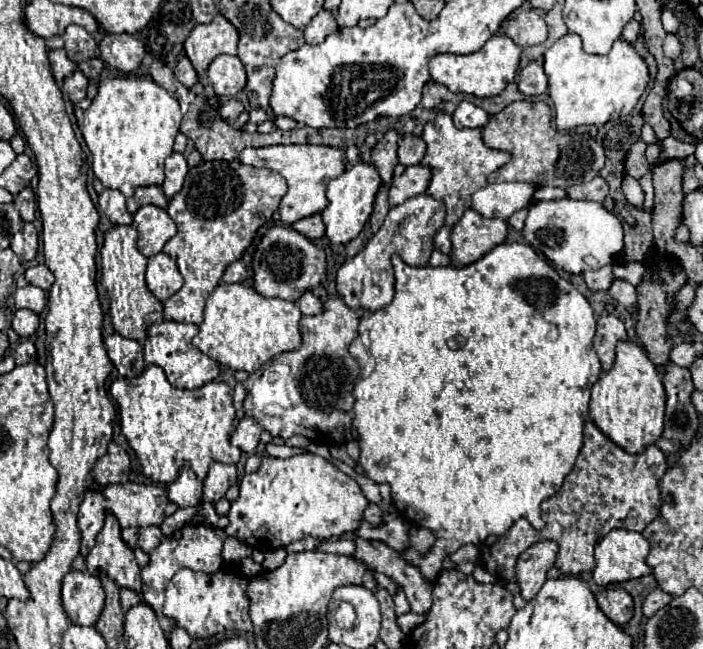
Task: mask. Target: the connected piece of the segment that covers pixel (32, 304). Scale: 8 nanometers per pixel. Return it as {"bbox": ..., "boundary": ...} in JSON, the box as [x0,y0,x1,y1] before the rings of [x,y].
{"bbox":[15,284,45,314],"boundary":[[[27,284],[25,288],[19,288],[15,292],[15,306],[27,308],[27,310],[33,310],[33,312],[39,314],[45,308],[45,292],[37,286]]]}

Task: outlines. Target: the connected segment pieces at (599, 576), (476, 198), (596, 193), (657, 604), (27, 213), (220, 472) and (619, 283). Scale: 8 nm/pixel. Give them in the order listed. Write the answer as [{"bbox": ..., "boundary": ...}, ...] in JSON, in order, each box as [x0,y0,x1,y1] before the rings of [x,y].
[{"bbox":[595,530,651,584],"boundary":[[[611,530],[595,546],[595,584],[621,584],[651,574],[651,568],[645,564],[647,554],[649,542],[639,532]]]},{"bbox":[471,182,535,220],"boundary":[[[525,182],[487,184],[471,196],[471,208],[485,218],[507,220],[513,212],[531,204],[535,186]]]},{"bbox":[567,176,609,202],"boundary":[[[595,176],[591,182],[587,184],[579,184],[579,186],[569,186],[567,188],[567,196],[573,200],[591,200],[591,202],[603,202],[603,198],[607,196],[609,186],[601,176]]]},{"bbox":[643,588,671,618],"boundary":[[[655,588],[653,592],[647,594],[647,598],[643,602],[643,614],[647,618],[651,618],[659,608],[663,608],[665,604],[669,604],[669,600],[671,600],[671,596],[667,592],[663,592],[661,588]]]},{"bbox":[13,188,37,222],"boundary":[[[25,188],[23,192],[19,192],[17,198],[13,200],[13,204],[19,210],[23,222],[33,222],[36,219],[37,203],[34,191],[31,188]]]},{"bbox":[203,462,237,502],"boundary":[[[213,462],[209,468],[209,474],[205,478],[203,486],[203,498],[209,502],[217,502],[219,498],[225,496],[229,486],[237,482],[237,468],[221,462]]]},{"bbox":[609,278,637,310],"boundary":[[[615,278],[611,288],[609,288],[609,294],[623,306],[627,306],[627,310],[635,310],[635,304],[637,304],[637,292],[635,292],[635,286],[629,284],[627,280],[619,280]]]}]

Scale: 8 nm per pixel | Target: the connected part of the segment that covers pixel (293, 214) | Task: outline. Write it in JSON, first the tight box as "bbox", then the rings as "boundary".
{"bbox":[239,146,346,224],"boundary":[[[267,146],[267,148],[245,148],[239,154],[241,164],[249,164],[255,168],[267,168],[277,174],[281,174],[287,180],[287,194],[283,196],[279,204],[279,214],[283,224],[293,224],[299,218],[311,216],[321,212],[327,206],[325,188],[331,178],[341,176],[346,169],[346,157],[343,150],[331,148],[331,146]]]}

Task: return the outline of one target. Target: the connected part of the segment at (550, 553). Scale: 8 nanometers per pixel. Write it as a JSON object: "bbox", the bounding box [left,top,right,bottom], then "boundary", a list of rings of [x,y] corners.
{"bbox":[517,540,557,602],"boundary":[[[545,540],[529,546],[517,560],[517,584],[525,602],[533,600],[547,580],[547,572],[555,566],[557,542]]]}

